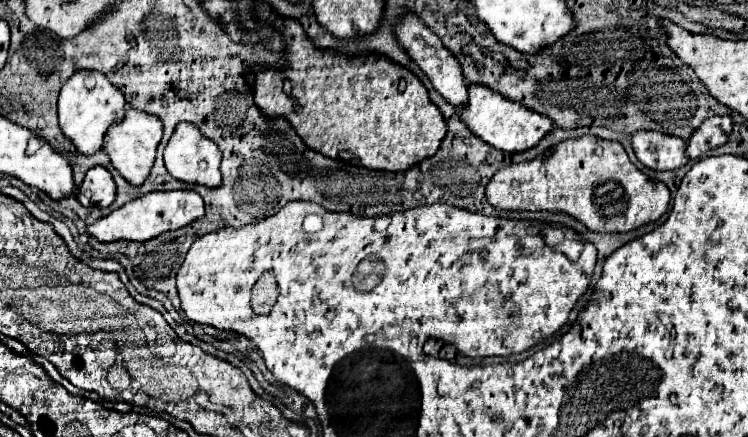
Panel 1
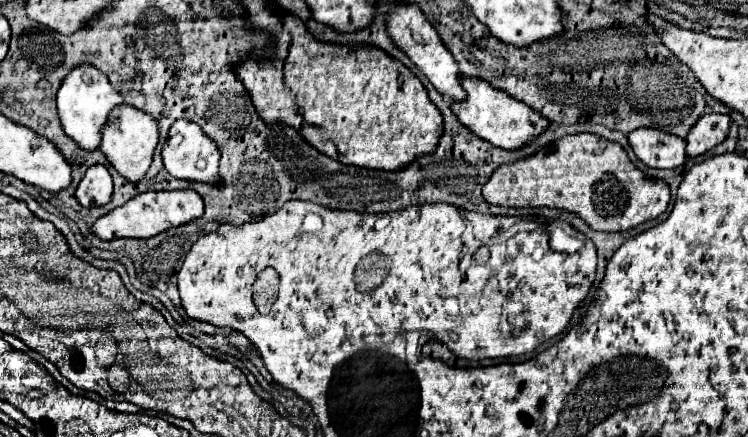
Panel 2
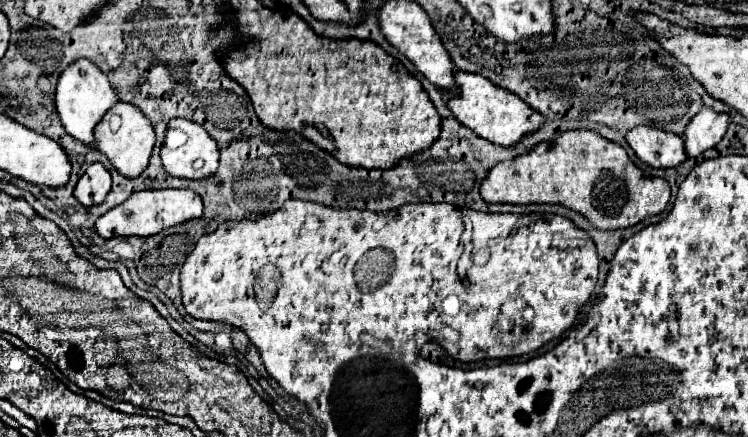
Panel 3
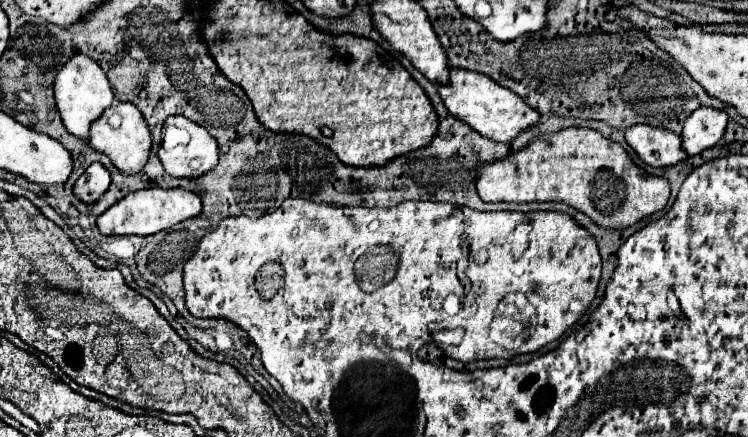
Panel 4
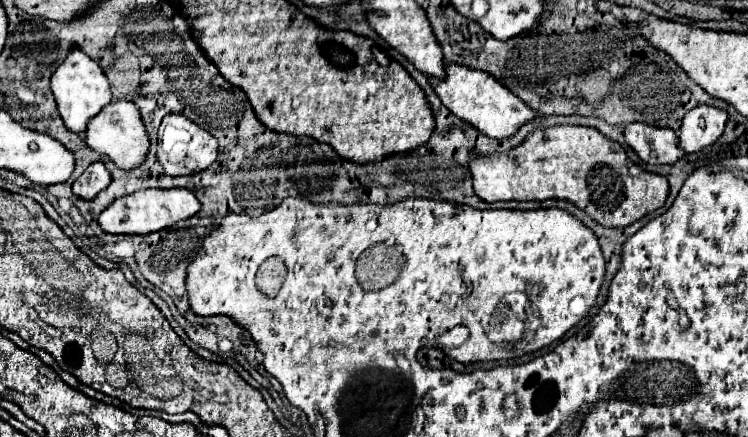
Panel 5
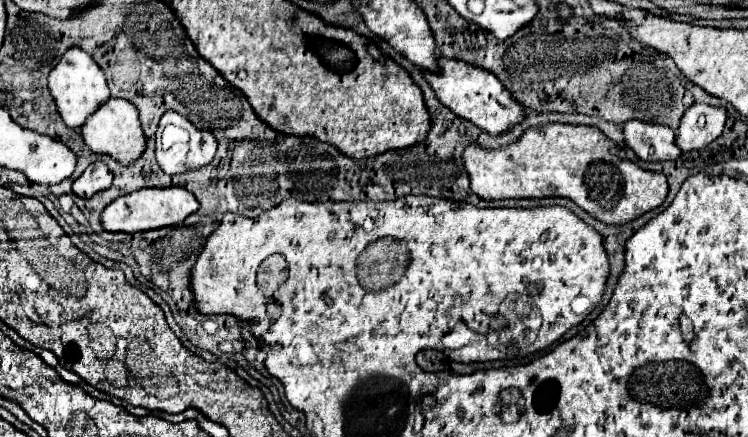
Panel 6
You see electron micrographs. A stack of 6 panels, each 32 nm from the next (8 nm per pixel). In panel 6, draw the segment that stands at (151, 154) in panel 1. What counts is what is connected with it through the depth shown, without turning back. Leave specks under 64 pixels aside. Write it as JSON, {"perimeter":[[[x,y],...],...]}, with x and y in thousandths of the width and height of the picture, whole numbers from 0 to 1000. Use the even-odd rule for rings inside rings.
{"perimeter":[[[147,224],[144,238],[136,238],[123,265],[118,265],[107,307],[123,348],[144,352],[158,375],[168,375],[168,380],[179,375],[195,343],[195,311],[184,275],[184,252],[176,233],[163,229],[163,224]]]}

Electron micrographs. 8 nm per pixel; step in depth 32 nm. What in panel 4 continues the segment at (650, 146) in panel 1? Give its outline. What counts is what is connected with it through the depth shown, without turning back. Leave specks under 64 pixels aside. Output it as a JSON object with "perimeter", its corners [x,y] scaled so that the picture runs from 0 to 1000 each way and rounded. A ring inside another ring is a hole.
{"perimeter":[[[850,284],[837,297],[837,325],[869,380],[901,380],[920,352],[912,339],[912,316],[901,302]]]}

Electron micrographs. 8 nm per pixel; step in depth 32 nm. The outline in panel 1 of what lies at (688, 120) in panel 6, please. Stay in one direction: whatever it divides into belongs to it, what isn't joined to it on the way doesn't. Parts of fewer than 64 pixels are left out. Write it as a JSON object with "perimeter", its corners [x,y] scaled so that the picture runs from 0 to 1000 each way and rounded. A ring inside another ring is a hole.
{"perimeter":[[[949,265],[920,320],[920,339],[917,352],[930,366],[939,352],[944,352],[947,343],[955,343],[965,330],[973,325],[973,311],[979,302],[979,270],[976,265]]]}

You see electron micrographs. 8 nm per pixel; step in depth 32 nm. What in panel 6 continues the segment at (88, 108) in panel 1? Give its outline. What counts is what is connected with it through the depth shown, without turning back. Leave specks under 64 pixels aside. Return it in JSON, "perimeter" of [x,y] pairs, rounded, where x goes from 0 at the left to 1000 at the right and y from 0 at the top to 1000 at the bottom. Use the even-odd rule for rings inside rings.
{"perimeter":[[[94,110],[88,119],[88,128],[80,137],[80,146],[67,165],[64,201],[67,201],[70,224],[75,229],[75,243],[78,243],[78,256],[83,265],[83,275],[96,297],[107,297],[112,288],[115,270],[120,261],[126,261],[128,247],[134,247],[147,224],[147,206],[144,206],[139,165],[123,137],[123,128],[115,124],[107,110]]]}

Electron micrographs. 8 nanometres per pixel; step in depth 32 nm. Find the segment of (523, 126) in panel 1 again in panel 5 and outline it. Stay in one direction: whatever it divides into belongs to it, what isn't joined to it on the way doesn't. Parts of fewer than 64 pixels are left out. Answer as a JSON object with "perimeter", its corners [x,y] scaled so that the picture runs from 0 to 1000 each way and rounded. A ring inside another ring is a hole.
{"perimeter":[[[596,146],[596,178],[594,183],[578,178],[578,192],[583,201],[583,215],[594,233],[594,243],[607,265],[626,279],[652,316],[663,316],[663,320],[682,316],[693,302],[695,288],[701,288],[703,279],[711,279],[719,265],[719,256],[706,247],[690,215],[684,215],[671,192],[666,192],[666,183],[647,174],[647,165],[636,165],[610,146]]]}

